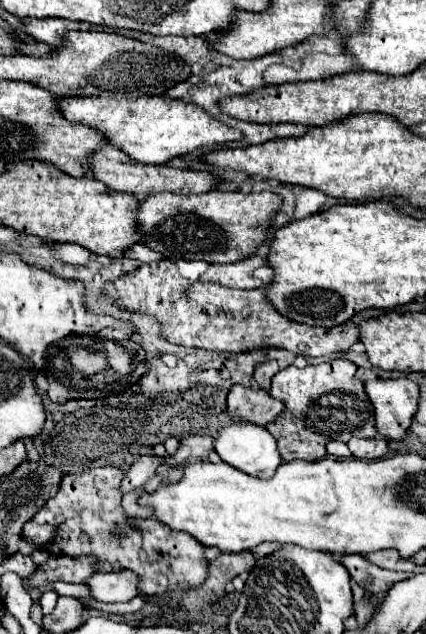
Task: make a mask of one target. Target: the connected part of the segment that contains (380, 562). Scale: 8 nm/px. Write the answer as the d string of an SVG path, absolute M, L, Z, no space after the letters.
M388 549L388 551L378 551L378 553L370 553L366 555L366 559L370 563L376 563L378 567L386 567L386 569L402 569L404 561L398 555L396 549Z

